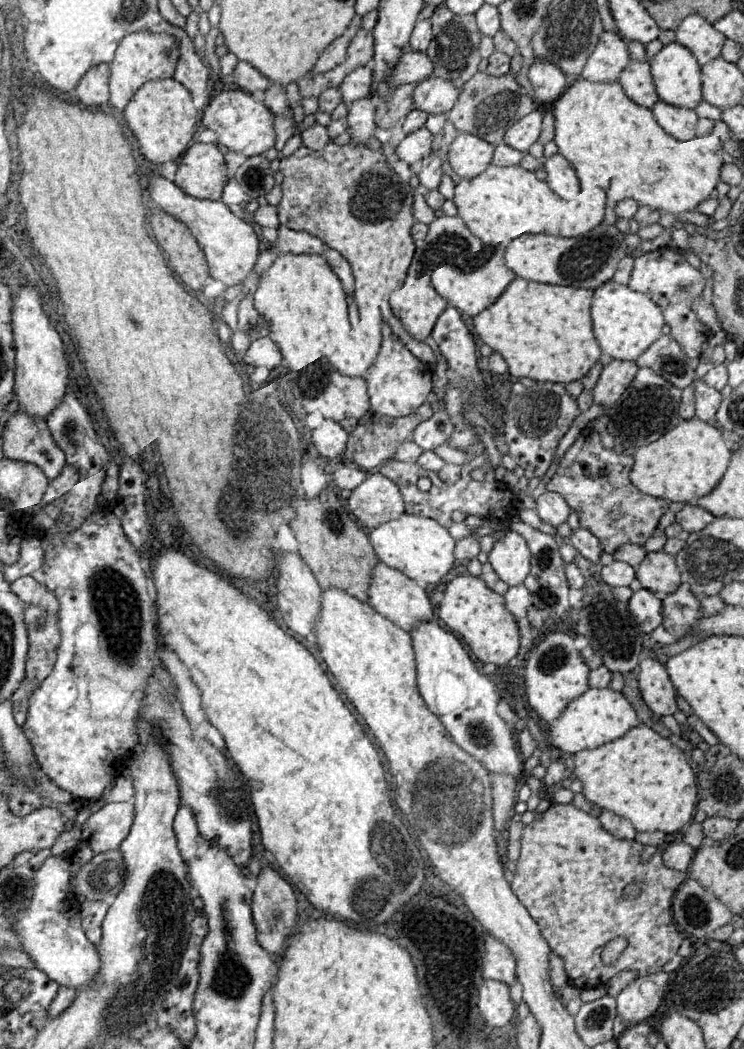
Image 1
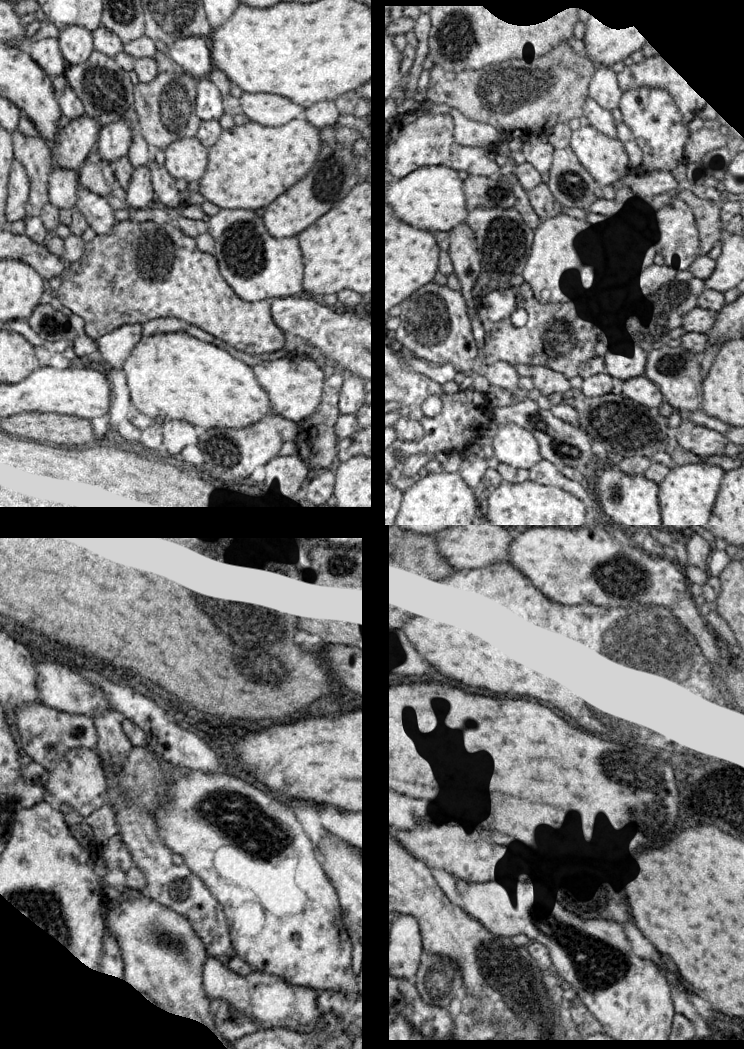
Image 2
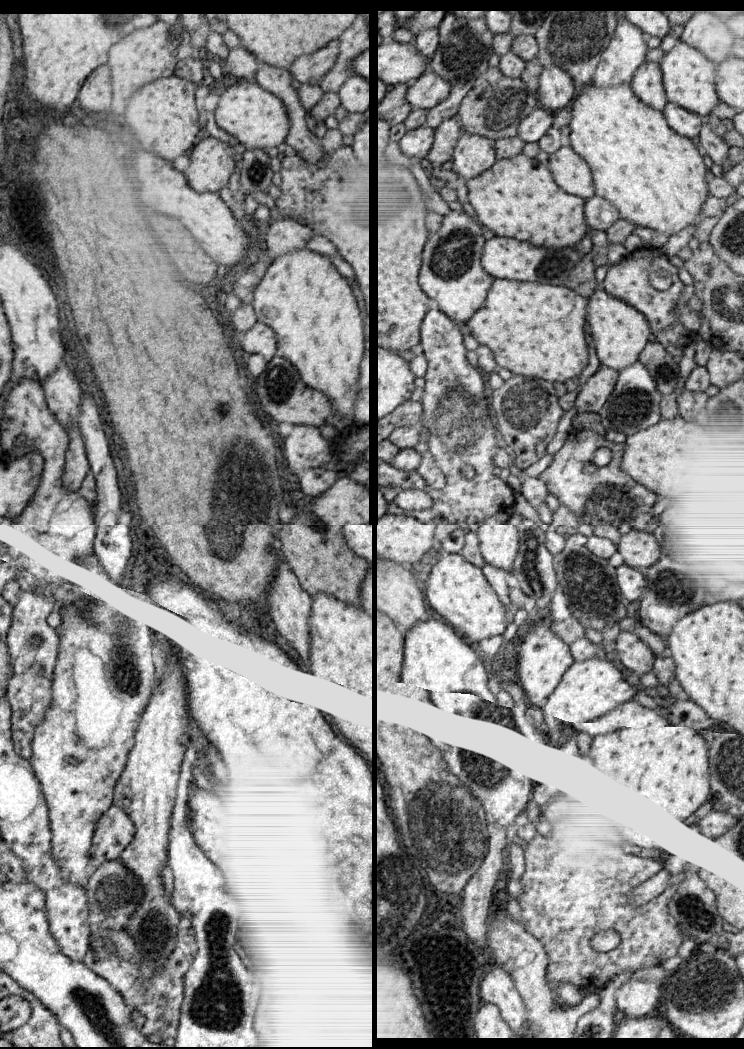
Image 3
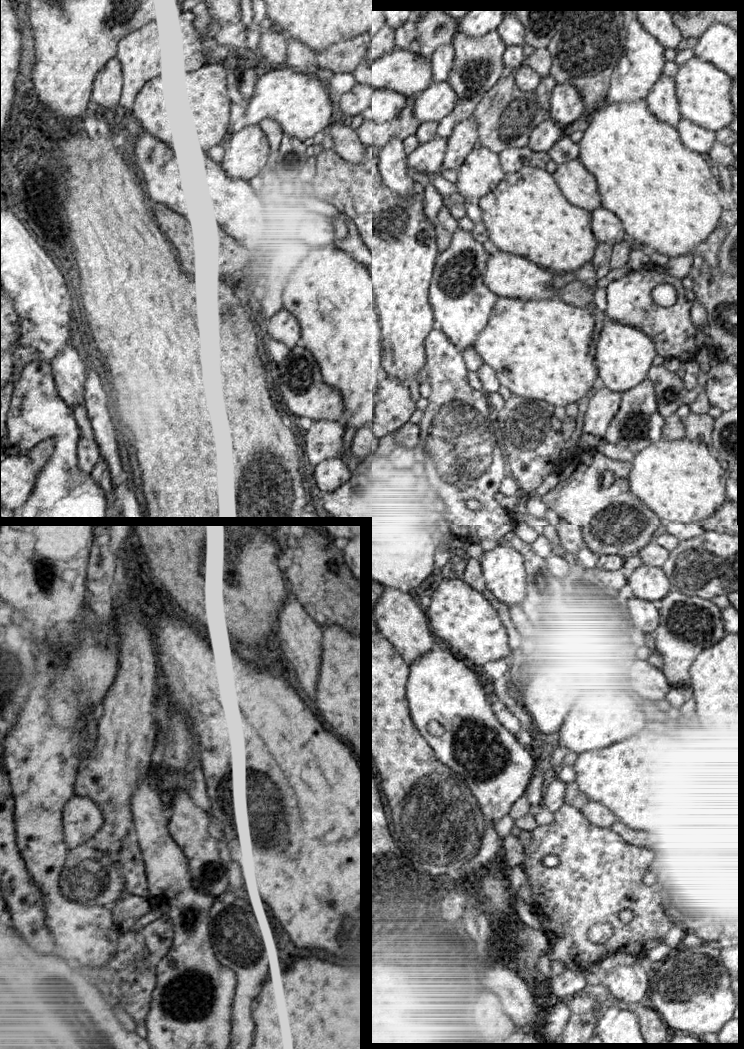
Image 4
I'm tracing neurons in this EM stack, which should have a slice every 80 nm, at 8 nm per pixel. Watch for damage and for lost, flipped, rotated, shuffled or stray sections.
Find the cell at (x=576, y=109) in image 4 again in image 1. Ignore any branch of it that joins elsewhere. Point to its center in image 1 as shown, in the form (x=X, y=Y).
(x=546, y=78)

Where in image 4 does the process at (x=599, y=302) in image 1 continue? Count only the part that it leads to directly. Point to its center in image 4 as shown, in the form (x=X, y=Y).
(x=624, y=355)

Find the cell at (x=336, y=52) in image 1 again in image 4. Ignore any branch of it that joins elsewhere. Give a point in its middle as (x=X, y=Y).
(x=347, y=57)

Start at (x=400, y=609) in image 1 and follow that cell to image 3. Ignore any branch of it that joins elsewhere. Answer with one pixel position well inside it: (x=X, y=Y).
(x=390, y=587)

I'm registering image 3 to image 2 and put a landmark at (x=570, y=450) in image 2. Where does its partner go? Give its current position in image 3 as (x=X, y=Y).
(x=533, y=576)

